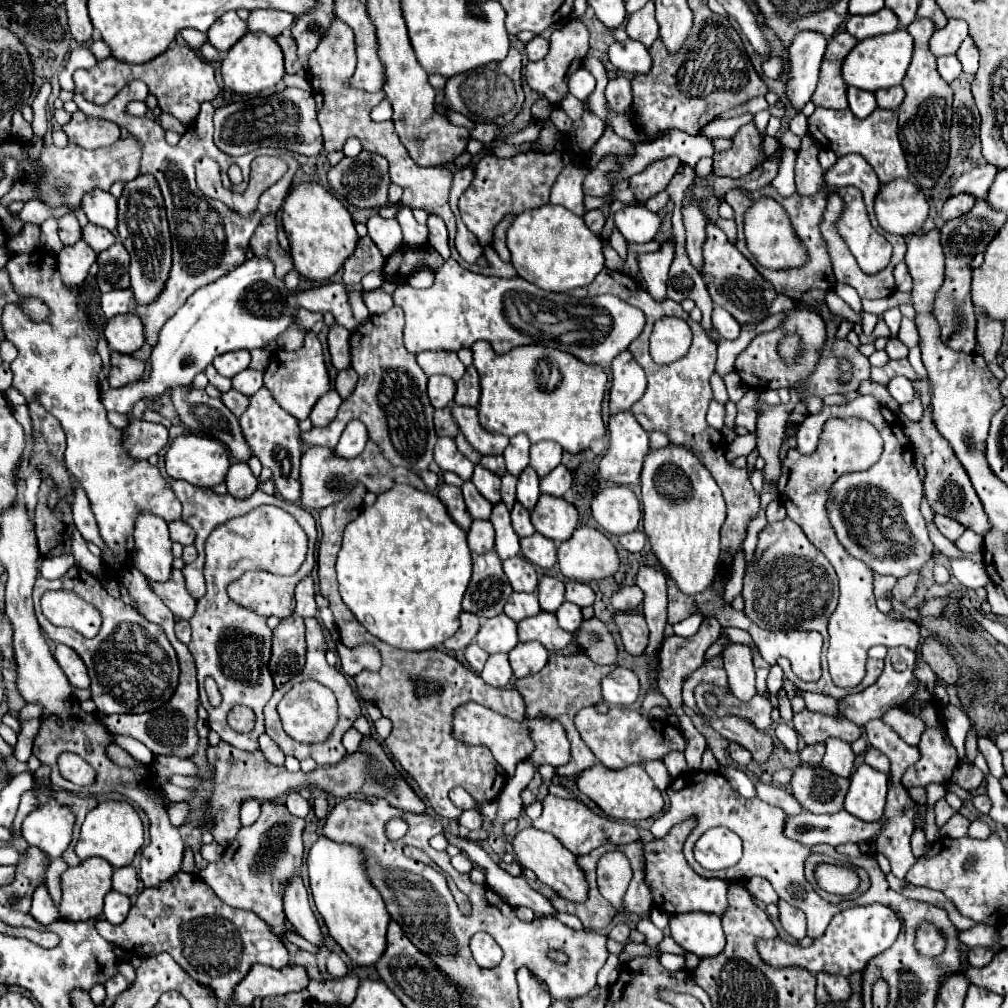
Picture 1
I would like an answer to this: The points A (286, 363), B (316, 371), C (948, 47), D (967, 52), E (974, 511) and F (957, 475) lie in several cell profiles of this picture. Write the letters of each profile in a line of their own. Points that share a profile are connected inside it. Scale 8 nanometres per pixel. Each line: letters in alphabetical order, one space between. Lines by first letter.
A B
C
D
E F

